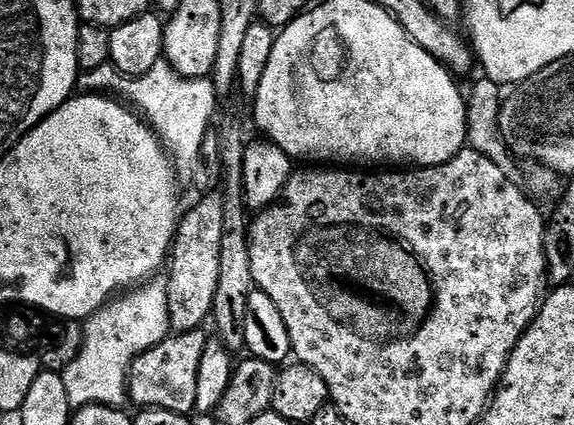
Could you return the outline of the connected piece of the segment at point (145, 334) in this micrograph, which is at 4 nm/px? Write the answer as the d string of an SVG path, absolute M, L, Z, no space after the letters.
M151 279L101 305L92 316L85 318L82 330L84 343L80 355L60 375L60 384L70 393L73 408L87 403L122 403L128 397L126 381L132 363L144 351L156 347L171 336L168 315L166 281Z

